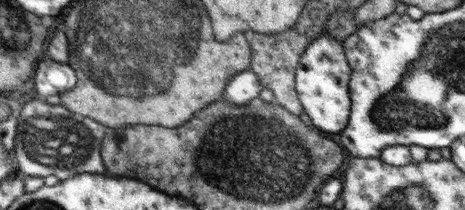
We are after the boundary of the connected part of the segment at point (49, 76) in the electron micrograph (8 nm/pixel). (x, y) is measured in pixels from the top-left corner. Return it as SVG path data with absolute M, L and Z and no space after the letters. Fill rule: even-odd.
M43 61L37 67L37 83L40 97L51 97L73 89L77 85L77 75L69 65L61 65L57 61Z

